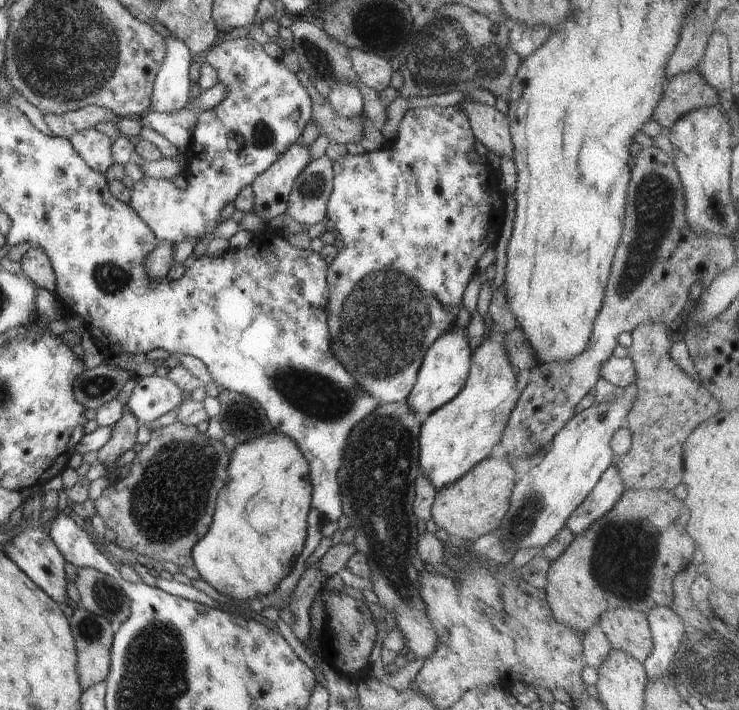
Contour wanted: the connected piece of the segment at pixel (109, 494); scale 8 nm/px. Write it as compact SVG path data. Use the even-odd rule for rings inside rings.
M174 421L160 428L151 427L150 441L136 453L130 474L116 484L109 485L95 500L96 515L101 516L105 527L116 534L113 541L116 546L144 554L154 562L172 562L190 568L194 566L192 548L208 532L214 504L217 503L216 496L227 483L228 462L230 456L226 454L226 448L220 442L212 442L212 438L204 438L197 426Z

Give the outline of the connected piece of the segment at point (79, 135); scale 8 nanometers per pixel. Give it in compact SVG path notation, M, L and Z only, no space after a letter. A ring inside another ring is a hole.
M84 129L76 132L70 138L74 150L82 158L84 162L103 174L114 165L114 158L112 158L112 143L113 141L102 132L96 129Z

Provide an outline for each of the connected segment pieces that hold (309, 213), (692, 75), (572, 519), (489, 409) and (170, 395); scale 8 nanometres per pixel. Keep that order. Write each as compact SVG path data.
M327 154L310 161L292 185L286 209L290 217L308 226L326 219L333 178L333 161Z
M698 67L692 68L668 80L651 120L656 120L667 132L686 112L719 105L719 100L718 90L702 78Z
M613 463L600 477L590 494L581 505L570 514L566 526L574 533L580 534L596 519L608 512L620 500L625 486L620 478L617 466Z
M491 329L484 336L483 342L472 353L464 388L421 423L420 470L437 491L456 482L476 463L491 456L492 448L503 438L509 416L521 395L521 390L516 388L517 373L506 354L504 335Z
M151 375L137 380L126 403L140 424L156 422L158 417L182 403L182 389L169 378Z

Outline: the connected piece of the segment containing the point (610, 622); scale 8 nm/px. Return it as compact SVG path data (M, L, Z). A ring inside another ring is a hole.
M610 608L600 615L598 625L608 637L613 649L624 650L638 662L643 663L652 652L652 631L648 617L643 612Z

